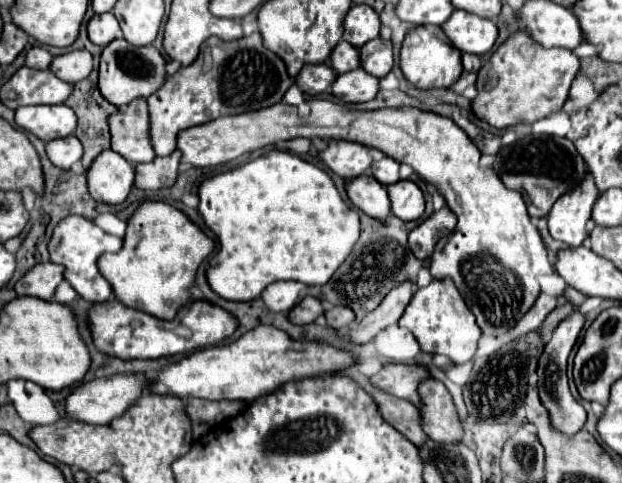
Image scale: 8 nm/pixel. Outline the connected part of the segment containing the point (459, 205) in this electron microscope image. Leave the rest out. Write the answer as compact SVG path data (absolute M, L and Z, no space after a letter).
M309 101L309 115L299 115L299 109L293 105L277 103L273 107L265 107L259 111L249 111L243 115L231 115L231 117L219 117L215 121L189 127L179 133L177 137L177 149L183 153L181 161L191 163L195 167L211 167L219 163L227 163L231 159L241 157L243 153L251 153L255 149L261 149L265 145L273 145L277 141L287 141L295 137L321 137L321 139L347 139L357 141L367 147L375 147L383 151L387 157L407 163L413 167L413 171L429 185L433 185L443 199L447 201L447 207L457 215L457 227L451 235L447 235L443 241L437 243L433 255L431 255L431 275L435 279L449 277L459 293L463 295L467 307L471 305L471 313L477 319L477 325L481 327L483 335L505 335L511 327L521 321L521 317L531 309L531 305L537 301L541 293L539 277L551 275L553 267L547 259L547 249L543 245L543 239L537 231L537 227L531 223L525 201L519 191L505 187L499 181L499 175L491 167L483 167L479 163L481 151L473 145L473 141L467 137L467 133L457 127L451 119L441 117L437 113L421 111L417 107L397 107L397 109L379 109L379 111L357 111L348 105L337 101Z

